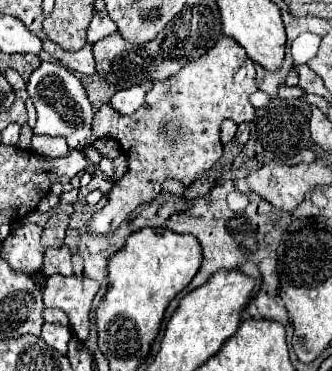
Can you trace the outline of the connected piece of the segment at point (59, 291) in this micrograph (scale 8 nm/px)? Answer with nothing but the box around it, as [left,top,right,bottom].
[43,276,99,340]

